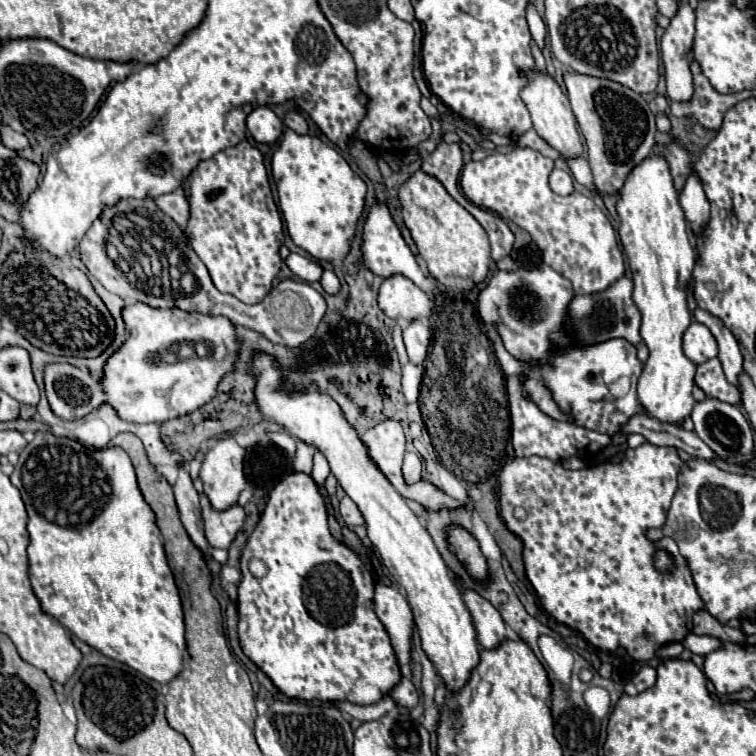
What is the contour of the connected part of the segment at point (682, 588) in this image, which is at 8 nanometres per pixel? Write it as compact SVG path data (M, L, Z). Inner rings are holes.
M646 443L646 445L640 445L636 449L628 449L626 451L626 459L622 463L618 463L618 465L604 463L604 465L598 465L598 467L592 467L592 469L570 471L570 469L564 469L562 465L552 463L548 459L526 457L526 459L514 459L514 461L506 463L502 473L500 473L500 515L504 517L504 523L506 523L508 531L522 541L522 559L524 559L526 577L532 583L532 587L534 587L534 591L536 591L536 595L540 599L542 609L548 615L552 615L556 621L560 621L560 623L564 623L564 625L568 625L572 629L578 629L594 647L598 647L602 651L614 651L614 649L622 647L622 649L628 651L630 657L634 657L638 661L648 661L648 659L654 657L654 653L656 653L656 649L660 645L666 645L666 643L672 643L672 641L682 641L686 635L690 635L692 633L692 617L694 617L694 613L704 609L704 603L700 601L700 595L696 593L696 585L692 581L692 573L688 569L688 561L684 561L684 557L680 557L678 545L670 537L664 537L658 543L650 543L646 539L646 529L662 527L666 523L668 505L670 505L670 501L672 501L672 497L676 493L676 487L678 487L676 479L678 479L680 467L682 467L682 459L676 455L674 447L656 447L656 445ZM516 509L522 509L526 513L526 517L518 519L516 517ZM654 547L662 547L662 549L672 553L672 557L676 561L676 571L674 573L662 575L662 573L658 573L652 567L650 555L652 555Z

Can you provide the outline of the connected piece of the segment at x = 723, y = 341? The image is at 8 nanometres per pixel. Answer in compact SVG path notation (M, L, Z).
M696 309L694 311L694 319L698 323L706 325L712 331L712 335L716 337L718 349L720 349L718 359L722 361L726 379L728 379L730 385L734 385L740 391L740 375L744 375L744 367L742 367L744 359L742 359L742 353L740 353L736 337L732 335L732 331L718 317L714 317L712 313L708 313L704 309Z

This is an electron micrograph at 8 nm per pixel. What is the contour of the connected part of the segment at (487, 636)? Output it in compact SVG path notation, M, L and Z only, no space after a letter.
M460 589L462 599L472 615L472 623L478 635L478 641L484 649L496 647L500 641L506 639L506 627L500 613L474 589Z

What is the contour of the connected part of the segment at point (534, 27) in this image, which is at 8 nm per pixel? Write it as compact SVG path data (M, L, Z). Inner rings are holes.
M532 3L528 5L526 19L528 19L528 25L530 25L532 39L536 41L536 45L538 45L540 49L544 49L544 47L546 47L546 25L544 25L544 21L540 19L540 15L536 13L536 7L534 7Z

